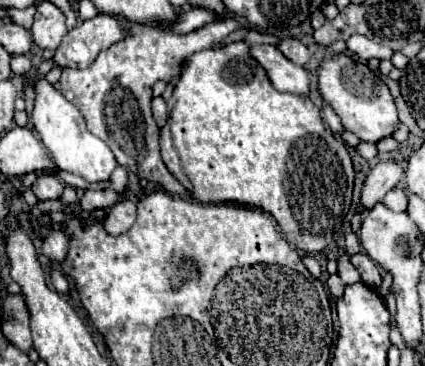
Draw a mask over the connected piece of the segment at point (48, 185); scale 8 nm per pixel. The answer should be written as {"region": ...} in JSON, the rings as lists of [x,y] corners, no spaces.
{"region":[[[39,176],[33,184],[33,194],[39,200],[55,200],[63,194],[63,182],[57,176]]]}

